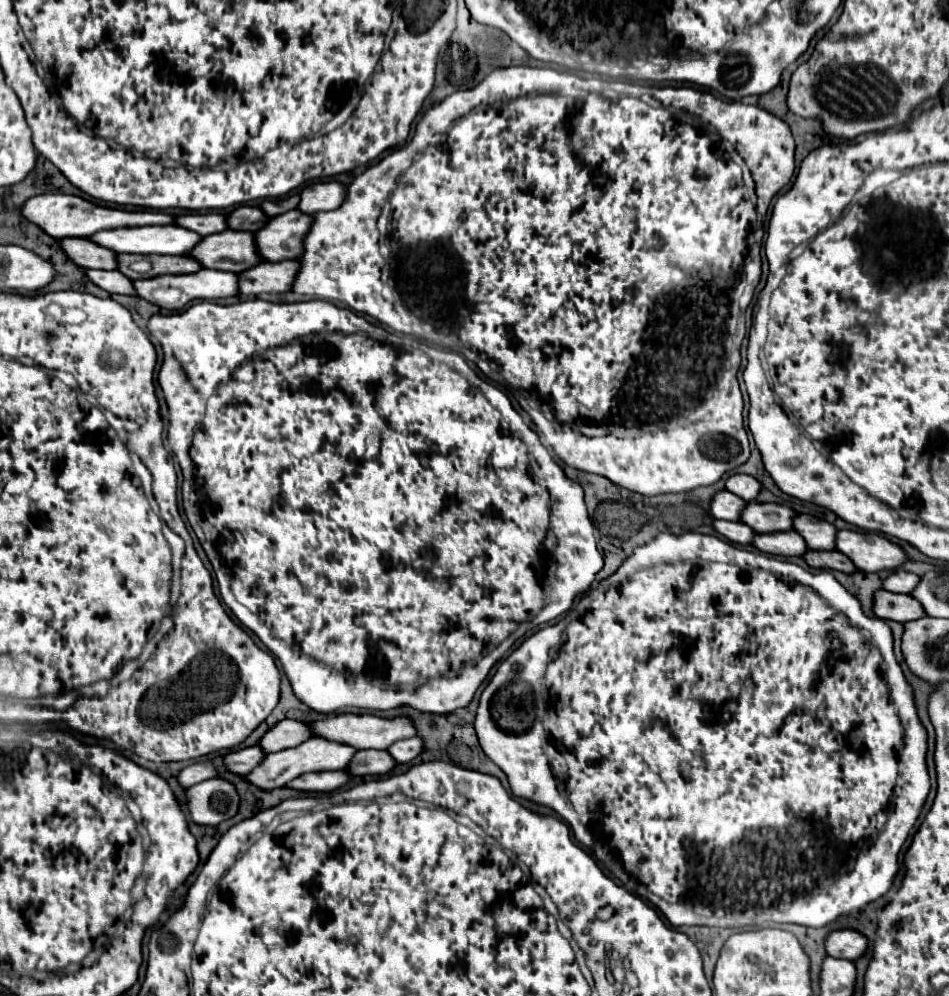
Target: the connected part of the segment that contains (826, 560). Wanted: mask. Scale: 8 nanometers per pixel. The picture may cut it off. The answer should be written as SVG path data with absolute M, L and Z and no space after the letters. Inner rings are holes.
M807 551L803 555L803 559L809 567L815 567L815 569L835 569L835 571L843 571L843 573L857 571L855 565L839 551Z

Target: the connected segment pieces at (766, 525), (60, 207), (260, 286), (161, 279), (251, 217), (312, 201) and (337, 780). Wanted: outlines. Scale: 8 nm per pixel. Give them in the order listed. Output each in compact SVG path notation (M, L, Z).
M757 501L747 503L739 517L741 523L753 527L753 531L757 533L789 531L793 529L793 519L795 519L793 509L777 503L757 503Z
M37 195L25 201L25 207L21 207L21 215L29 219L29 223L41 227L47 235L77 235L77 237L89 237L103 229L117 229L117 227L137 227L137 225L169 225L173 223L173 217L159 211L123 211L123 209L111 209L95 205L87 199L75 197L75 195Z
M279 261L279 263L259 263L257 267L249 267L249 271L239 273L239 295L243 299L253 299L253 295L261 295L261 293L285 293L291 289L293 277L297 273L297 261Z
M201 269L201 271L195 271L193 275L159 275L153 279L135 281L135 295L163 309L179 311L189 301L195 301L195 299L209 301L209 299L225 299L225 297L237 295L237 275L227 271L215 271L215 269Z
M241 205L237 209L233 209L229 215L229 229L233 231L251 231L255 233L259 227L263 227L267 223L265 213L259 207L253 205Z
M335 181L311 183L299 193L299 197L301 197L301 201L299 201L297 209L301 213L313 215L315 211L331 211L331 209L339 207L345 199L345 189Z
M321 771L321 773L305 773L297 779L293 779L287 787L293 787L295 791L331 793L331 791L343 787L347 781L349 781L349 775L345 771Z

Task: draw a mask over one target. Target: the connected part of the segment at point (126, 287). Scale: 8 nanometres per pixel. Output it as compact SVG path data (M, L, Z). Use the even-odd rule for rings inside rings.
M85 269L85 275L91 283L101 287L107 293L121 293L121 295L133 295L133 281L121 275L119 271L97 271L97 269Z

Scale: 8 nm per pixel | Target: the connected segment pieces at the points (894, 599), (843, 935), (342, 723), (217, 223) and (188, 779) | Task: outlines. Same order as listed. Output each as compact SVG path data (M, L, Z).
M885 589L875 591L873 597L873 613L879 619L891 619L891 621L899 621L899 623L907 623L913 619L921 619L925 617L925 611L921 609L921 603L915 601L911 595L897 595L897 593L889 593Z
M853 929L831 931L825 939L825 953L837 959L855 961L867 949L867 939Z
M351 713L327 717L327 719L321 719L321 721L313 721L313 723L309 723L309 729L311 729L313 737L329 739L329 741L335 741L335 743L345 743L345 745L355 747L355 749L385 749L393 741L407 739L407 737L415 735L415 727L405 717L381 719L381 717L375 717L375 715L351 715Z
M189 213L189 215L179 215L175 217L179 227L185 227L189 231L197 231L201 237L221 233L227 229L225 215L221 213Z
M193 763L193 765L187 765L179 775L177 775L177 781L181 787L191 787L191 785L197 785L205 779L211 779L215 777L215 767L211 763Z

